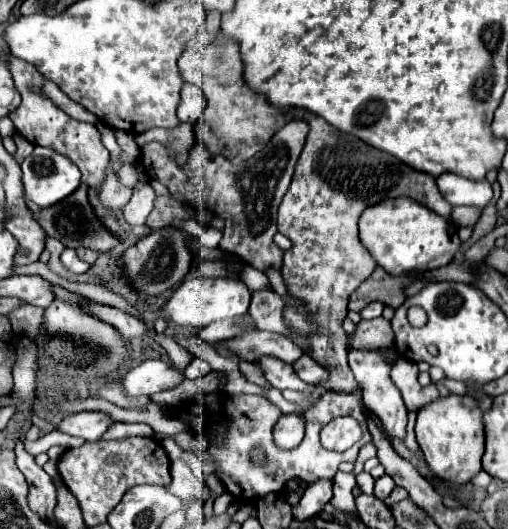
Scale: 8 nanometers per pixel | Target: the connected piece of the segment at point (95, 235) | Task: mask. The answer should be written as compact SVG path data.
M80 185L72 195L68 195L60 203L54 203L52 207L42 209L32 215L50 237L62 241L66 247L72 247L72 249L88 247L88 249L98 249L98 251L110 251L116 245L120 245L120 239L94 213L94 207L88 201L88 185Z

